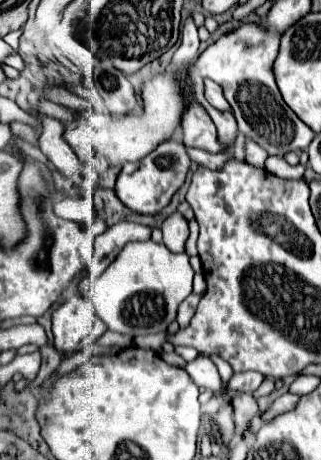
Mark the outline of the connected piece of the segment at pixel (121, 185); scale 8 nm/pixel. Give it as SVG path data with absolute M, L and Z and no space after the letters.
M177 140L161 142L141 162L127 162L121 168L115 182L115 194L127 208L131 208L137 214L159 214L171 202L171 196L179 190L179 186L185 182L189 162L191 160L181 142Z

